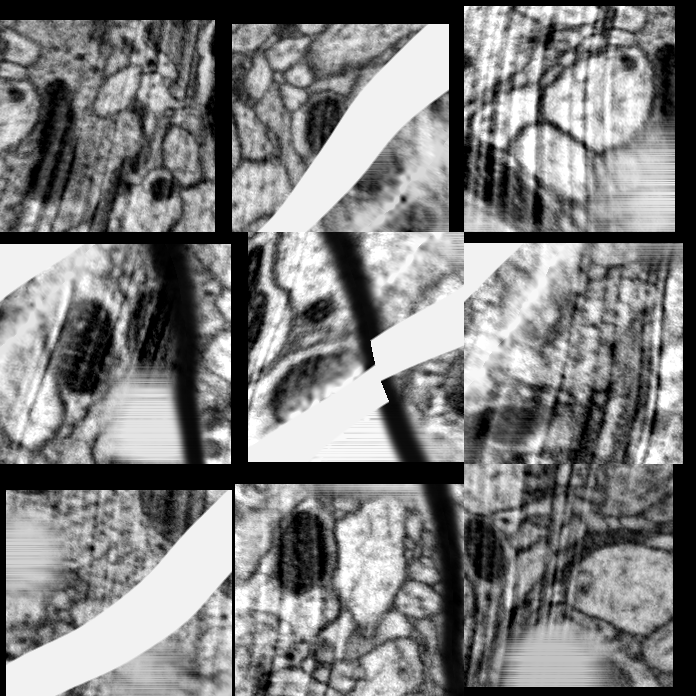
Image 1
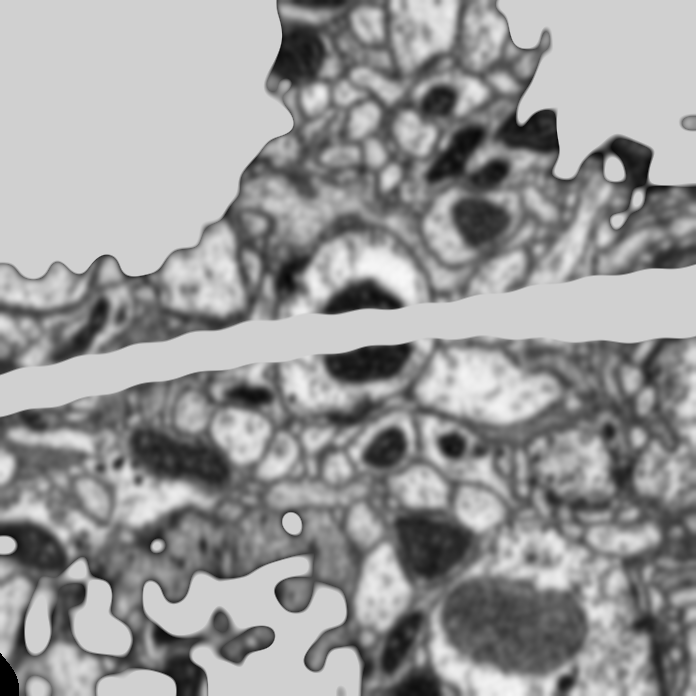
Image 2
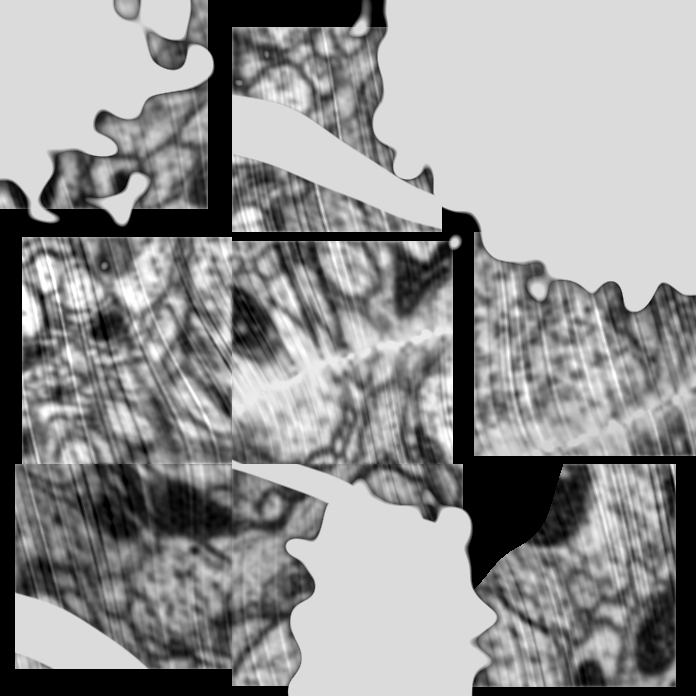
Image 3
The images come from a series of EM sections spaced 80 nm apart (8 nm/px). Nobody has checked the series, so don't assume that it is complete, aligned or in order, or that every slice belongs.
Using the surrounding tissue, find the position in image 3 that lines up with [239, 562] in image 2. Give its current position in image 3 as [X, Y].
[352, 206]

